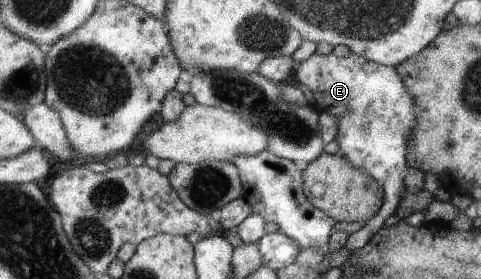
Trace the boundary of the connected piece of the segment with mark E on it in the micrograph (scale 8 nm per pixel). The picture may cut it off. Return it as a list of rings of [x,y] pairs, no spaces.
[[[314,54],[308,61],[302,62],[302,66],[297,66],[296,77],[300,84],[306,85],[313,93],[315,99],[315,110],[322,114],[328,112],[334,118],[338,118],[338,136],[336,141],[339,144],[339,156],[346,156],[348,162],[352,162],[352,166],[360,168],[362,172],[370,174],[376,178],[384,186],[385,202],[379,214],[374,216],[373,221],[370,221],[359,230],[349,236],[347,240],[348,248],[354,250],[361,249],[366,246],[379,230],[384,228],[384,220],[388,220],[390,216],[396,214],[400,200],[404,196],[406,180],[406,170],[411,166],[411,149],[413,133],[418,126],[418,104],[414,100],[414,96],[408,92],[403,77],[400,76],[399,70],[394,66],[386,66],[378,64],[374,61],[366,60],[364,57],[357,55],[348,55],[344,58],[338,58],[336,54]]]

